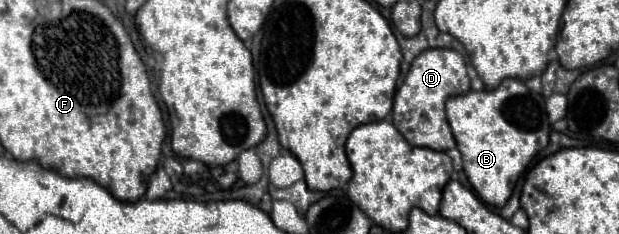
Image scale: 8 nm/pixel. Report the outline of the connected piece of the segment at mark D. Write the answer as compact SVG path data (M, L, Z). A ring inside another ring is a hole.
M425 49L413 59L403 85L395 93L393 125L411 145L429 147L435 151L449 151L456 144L447 123L445 101L453 95L463 95L467 91L469 77L465 69L465 59L453 49Z

